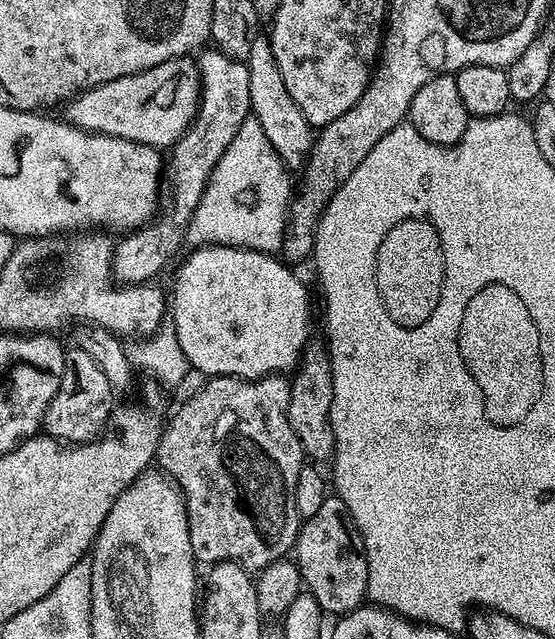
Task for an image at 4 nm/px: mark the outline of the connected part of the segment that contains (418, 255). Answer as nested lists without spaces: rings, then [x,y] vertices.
[[[407,219],[402,225],[390,229],[386,241],[382,241],[382,249],[378,249],[376,284],[386,313],[390,313],[398,325],[417,327],[434,313],[444,284],[442,245],[434,225],[424,219]]]

